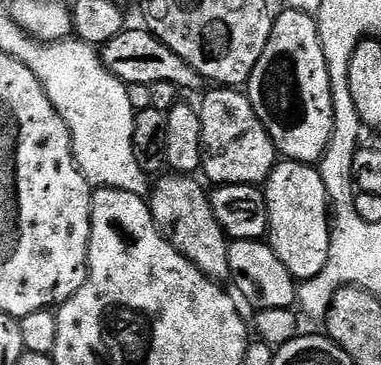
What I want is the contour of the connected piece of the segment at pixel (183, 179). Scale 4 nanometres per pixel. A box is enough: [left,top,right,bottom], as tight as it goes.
[147,174,230,282]

